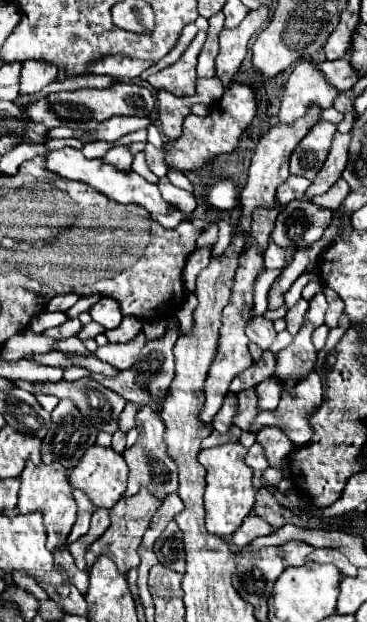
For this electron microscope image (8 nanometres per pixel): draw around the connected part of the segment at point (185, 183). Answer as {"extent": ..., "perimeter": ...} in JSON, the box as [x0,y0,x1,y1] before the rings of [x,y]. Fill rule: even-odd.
{"extent":[168,171,194,192],"perimeter":[[[170,171],[168,178],[175,186],[188,190],[188,192],[194,192],[194,184],[182,172]]]}

